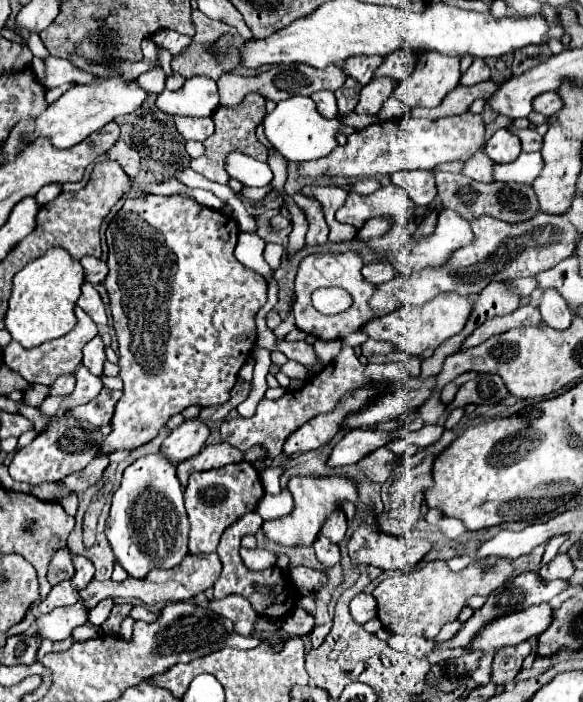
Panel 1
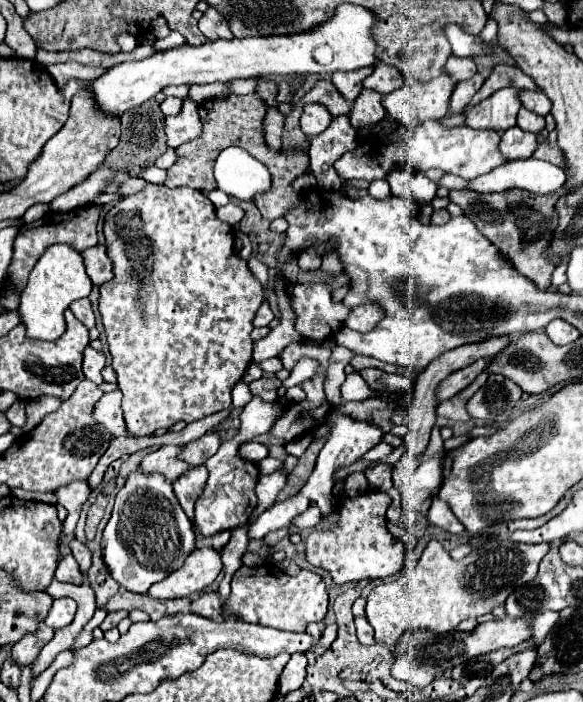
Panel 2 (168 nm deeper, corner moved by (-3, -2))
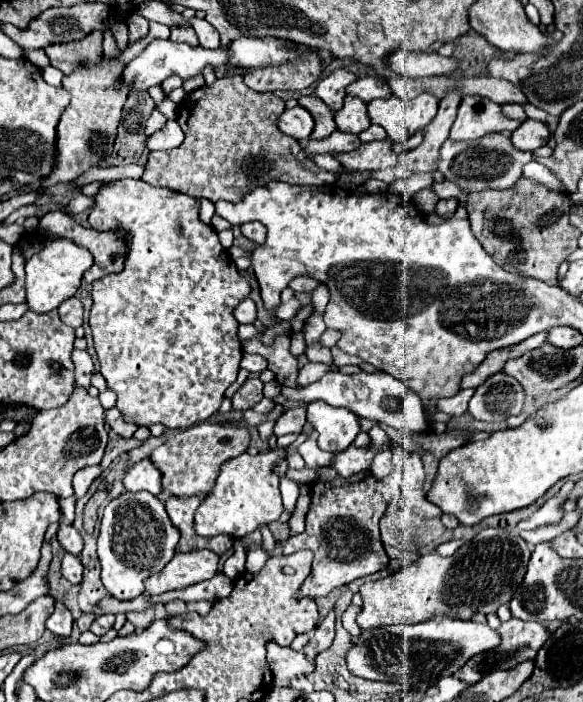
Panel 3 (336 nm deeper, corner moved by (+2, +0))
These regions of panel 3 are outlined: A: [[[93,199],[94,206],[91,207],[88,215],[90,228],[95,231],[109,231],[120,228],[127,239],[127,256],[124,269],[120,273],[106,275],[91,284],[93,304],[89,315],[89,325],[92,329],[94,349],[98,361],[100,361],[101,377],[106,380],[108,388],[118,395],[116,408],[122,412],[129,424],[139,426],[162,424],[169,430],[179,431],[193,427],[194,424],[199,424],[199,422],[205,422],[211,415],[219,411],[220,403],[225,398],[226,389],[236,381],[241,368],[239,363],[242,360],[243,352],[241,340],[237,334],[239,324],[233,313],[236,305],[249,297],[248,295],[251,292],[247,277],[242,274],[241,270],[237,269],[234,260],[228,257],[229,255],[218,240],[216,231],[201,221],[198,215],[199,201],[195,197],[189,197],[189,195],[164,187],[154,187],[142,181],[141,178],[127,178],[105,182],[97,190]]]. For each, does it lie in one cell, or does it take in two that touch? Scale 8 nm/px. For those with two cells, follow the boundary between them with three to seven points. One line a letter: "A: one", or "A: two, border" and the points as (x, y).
A: one

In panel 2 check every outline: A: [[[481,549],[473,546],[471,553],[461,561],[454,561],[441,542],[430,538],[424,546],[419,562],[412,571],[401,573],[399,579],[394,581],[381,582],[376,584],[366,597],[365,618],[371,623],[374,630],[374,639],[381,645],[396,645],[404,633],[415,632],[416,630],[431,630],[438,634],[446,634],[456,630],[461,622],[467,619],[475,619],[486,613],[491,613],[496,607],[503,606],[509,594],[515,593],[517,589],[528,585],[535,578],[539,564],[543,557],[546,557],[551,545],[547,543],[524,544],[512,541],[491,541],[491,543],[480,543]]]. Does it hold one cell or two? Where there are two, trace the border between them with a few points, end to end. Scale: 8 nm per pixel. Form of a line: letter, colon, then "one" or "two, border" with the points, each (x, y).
A: one

